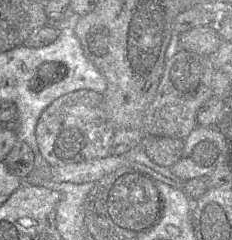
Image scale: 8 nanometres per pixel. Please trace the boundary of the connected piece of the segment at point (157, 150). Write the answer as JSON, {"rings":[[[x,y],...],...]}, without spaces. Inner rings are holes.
{"rings":[[[144,136],[140,146],[152,162],[169,168],[180,159],[183,151],[183,140],[170,137]]]}

